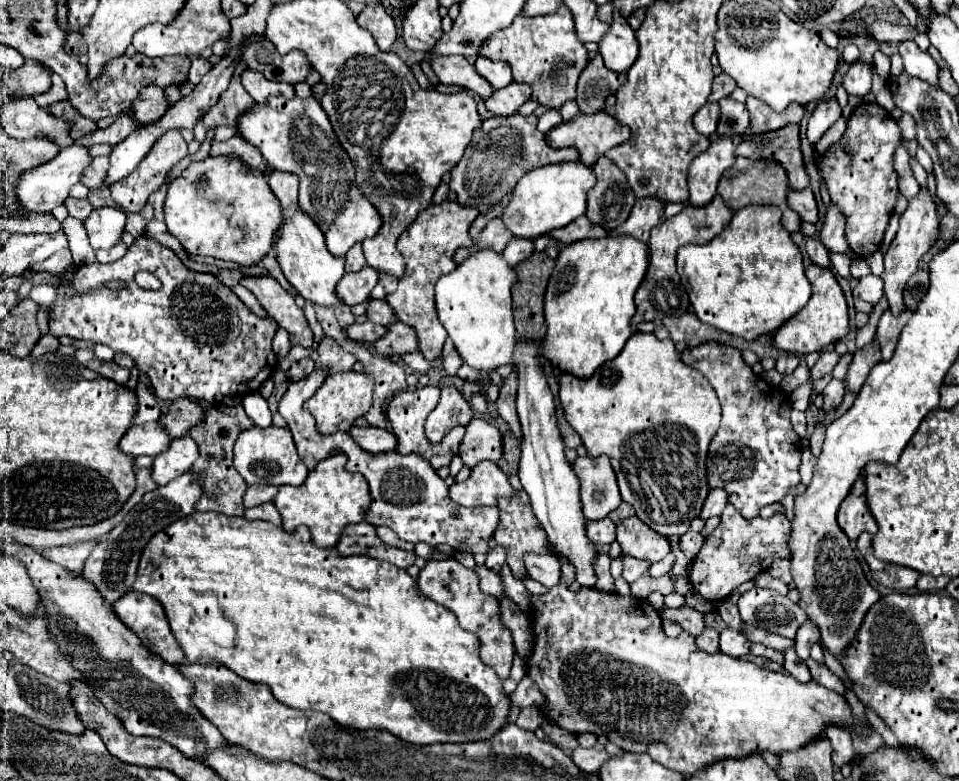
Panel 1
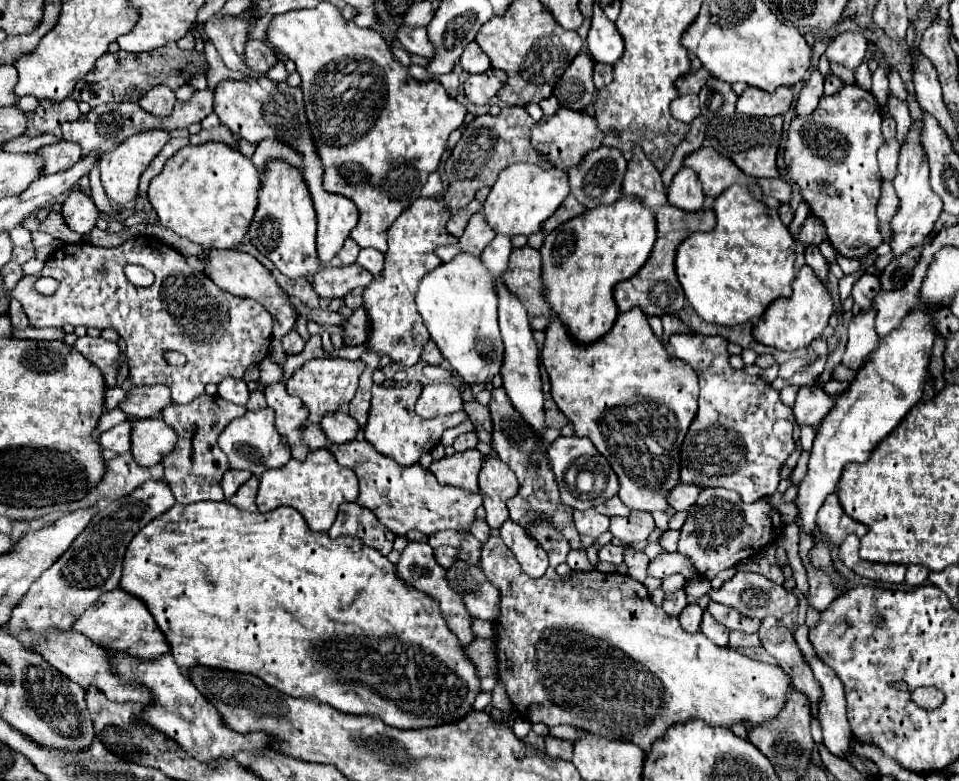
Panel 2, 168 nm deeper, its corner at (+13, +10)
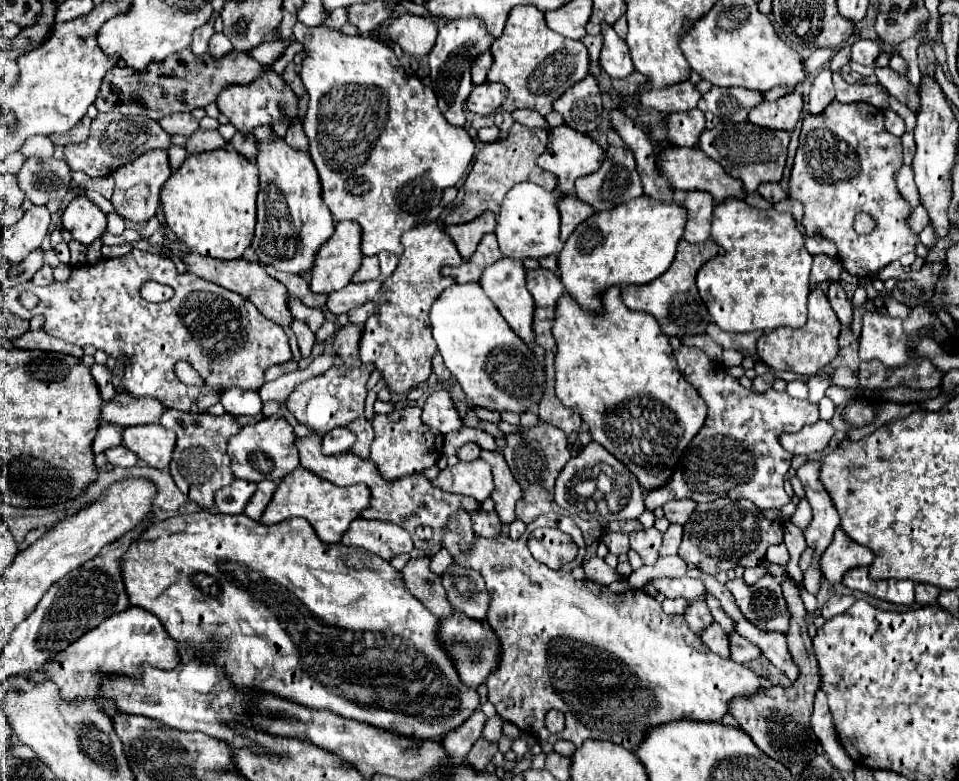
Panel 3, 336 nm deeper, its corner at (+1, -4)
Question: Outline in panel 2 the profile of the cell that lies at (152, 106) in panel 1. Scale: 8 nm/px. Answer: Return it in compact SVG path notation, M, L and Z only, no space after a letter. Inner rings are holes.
M156 85L148 93L144 93L138 105L156 117L168 117L174 107L174 91L166 85Z

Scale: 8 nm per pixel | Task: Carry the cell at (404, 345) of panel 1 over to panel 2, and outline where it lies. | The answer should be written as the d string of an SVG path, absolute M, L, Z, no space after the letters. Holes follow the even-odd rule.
M356 309L354 315L342 325L344 329L344 345L364 345L368 341L370 333L370 319L366 315L366 309Z

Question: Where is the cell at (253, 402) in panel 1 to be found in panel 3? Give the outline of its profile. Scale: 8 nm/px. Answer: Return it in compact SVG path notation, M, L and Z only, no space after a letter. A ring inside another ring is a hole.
M240 387L218 389L218 401L230 415L258 415L262 409L258 393Z

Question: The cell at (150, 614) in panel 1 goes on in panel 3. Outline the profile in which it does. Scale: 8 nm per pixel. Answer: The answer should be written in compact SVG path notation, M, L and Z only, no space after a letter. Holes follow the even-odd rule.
M128 607L126 611L122 611L122 615L104 619L94 631L88 631L86 635L82 635L82 639L70 643L70 647L62 649L40 669L28 671L26 677L36 683L54 681L64 701L92 701L102 709L116 709L112 701L100 695L102 681L98 677L98 671L108 675L120 673L134 677L136 673L140 673L140 665L144 663L158 669L174 669L180 663L178 643L168 635L156 615L140 607Z

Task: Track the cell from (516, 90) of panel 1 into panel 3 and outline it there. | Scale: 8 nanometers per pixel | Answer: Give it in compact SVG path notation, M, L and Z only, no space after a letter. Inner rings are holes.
M484 81L482 85L474 85L466 107L478 115L490 115L500 109L502 99L506 99L506 87L502 87L502 83Z

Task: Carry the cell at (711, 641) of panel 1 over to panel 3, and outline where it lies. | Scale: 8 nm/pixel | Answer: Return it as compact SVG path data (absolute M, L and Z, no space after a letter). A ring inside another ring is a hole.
M704 599L690 601L684 611L686 611L686 613L684 613L684 619L686 619L688 627L690 627L694 633L702 631L702 627L708 627L708 625L714 621L712 615L710 615L710 609L706 607L706 601L704 601Z

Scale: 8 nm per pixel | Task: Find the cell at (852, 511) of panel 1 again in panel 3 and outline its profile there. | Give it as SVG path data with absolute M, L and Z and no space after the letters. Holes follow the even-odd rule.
M836 529L834 541L820 557L820 569L830 583L838 583L846 571L854 567L870 567L872 557L874 555L868 547L862 547L852 539L846 539L846 535L842 535L842 529Z

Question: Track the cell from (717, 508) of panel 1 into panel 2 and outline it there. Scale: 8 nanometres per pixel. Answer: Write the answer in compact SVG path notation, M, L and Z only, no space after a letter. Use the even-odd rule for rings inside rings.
M678 485L678 489L674 489L674 493L670 493L670 505L676 511L688 511L694 501L698 499L702 487L700 485Z

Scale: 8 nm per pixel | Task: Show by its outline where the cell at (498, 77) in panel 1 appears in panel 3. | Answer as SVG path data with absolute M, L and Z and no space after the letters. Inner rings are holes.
M486 49L486 51L480 53L480 55L474 59L474 63L472 63L472 83L474 83L474 85L484 83L490 67L492 67L492 55L490 55L490 49Z

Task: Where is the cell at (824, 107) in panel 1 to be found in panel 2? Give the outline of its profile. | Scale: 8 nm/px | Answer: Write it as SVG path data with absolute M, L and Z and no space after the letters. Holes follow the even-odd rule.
M812 71L810 79L806 81L806 85L802 87L800 95L798 95L798 103L796 103L796 115L810 115L816 111L820 99L824 95L824 77L820 75L820 71Z

